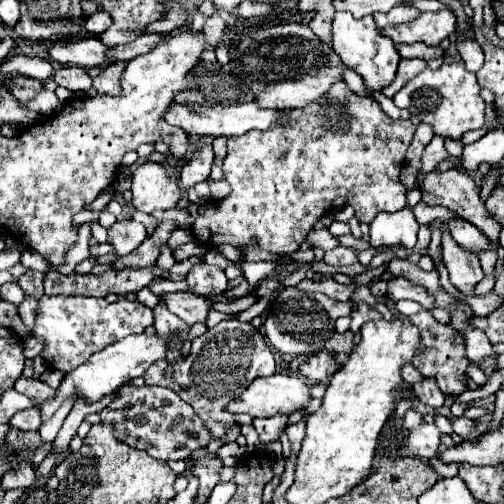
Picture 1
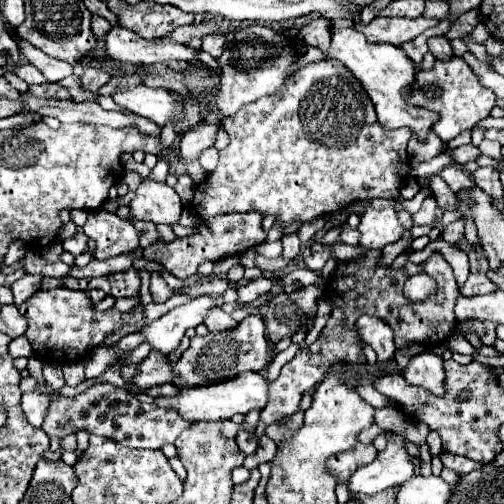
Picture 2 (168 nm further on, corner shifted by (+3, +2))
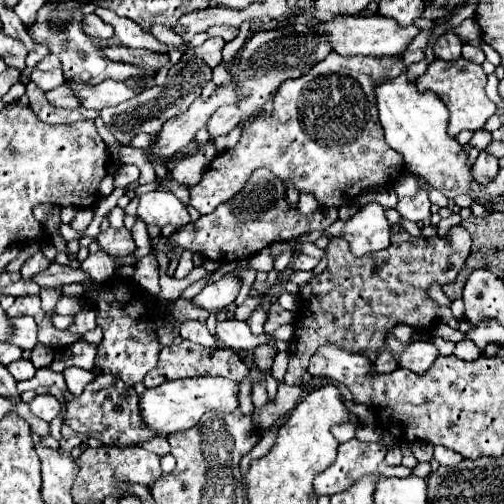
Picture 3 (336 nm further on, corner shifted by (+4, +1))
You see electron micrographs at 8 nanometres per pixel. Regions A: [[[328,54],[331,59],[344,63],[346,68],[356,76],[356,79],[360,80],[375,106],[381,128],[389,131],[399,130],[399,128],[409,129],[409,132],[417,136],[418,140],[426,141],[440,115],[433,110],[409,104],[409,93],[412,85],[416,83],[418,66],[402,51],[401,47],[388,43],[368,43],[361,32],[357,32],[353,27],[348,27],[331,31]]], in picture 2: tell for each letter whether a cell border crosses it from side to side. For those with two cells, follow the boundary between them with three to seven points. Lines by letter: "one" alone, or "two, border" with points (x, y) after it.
A: one

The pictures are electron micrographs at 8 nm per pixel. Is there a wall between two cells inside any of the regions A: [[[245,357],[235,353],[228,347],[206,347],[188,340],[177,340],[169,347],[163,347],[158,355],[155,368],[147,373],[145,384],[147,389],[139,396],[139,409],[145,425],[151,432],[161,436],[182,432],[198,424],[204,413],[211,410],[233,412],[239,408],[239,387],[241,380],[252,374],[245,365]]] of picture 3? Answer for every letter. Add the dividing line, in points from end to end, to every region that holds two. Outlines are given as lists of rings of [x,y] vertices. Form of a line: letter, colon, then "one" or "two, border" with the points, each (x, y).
A: two, border (239, 382), (228, 379), (225, 376), (206, 375), (174, 378), (147, 388)

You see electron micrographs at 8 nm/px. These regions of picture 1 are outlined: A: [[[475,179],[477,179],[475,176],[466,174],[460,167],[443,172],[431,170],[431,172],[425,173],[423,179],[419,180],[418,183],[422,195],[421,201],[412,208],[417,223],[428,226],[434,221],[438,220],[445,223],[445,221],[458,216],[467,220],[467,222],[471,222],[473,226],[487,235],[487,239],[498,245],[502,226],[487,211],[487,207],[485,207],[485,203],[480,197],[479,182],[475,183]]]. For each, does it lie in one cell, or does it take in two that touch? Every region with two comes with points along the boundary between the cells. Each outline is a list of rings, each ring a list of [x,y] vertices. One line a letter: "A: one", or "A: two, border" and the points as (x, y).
A: two, border (421, 201), (428, 205), (443, 205), (458, 215)

